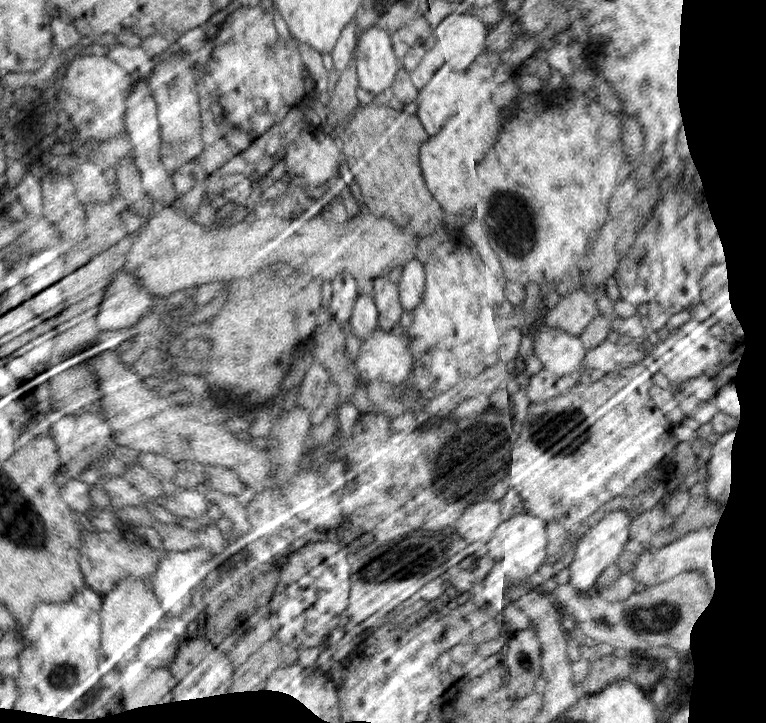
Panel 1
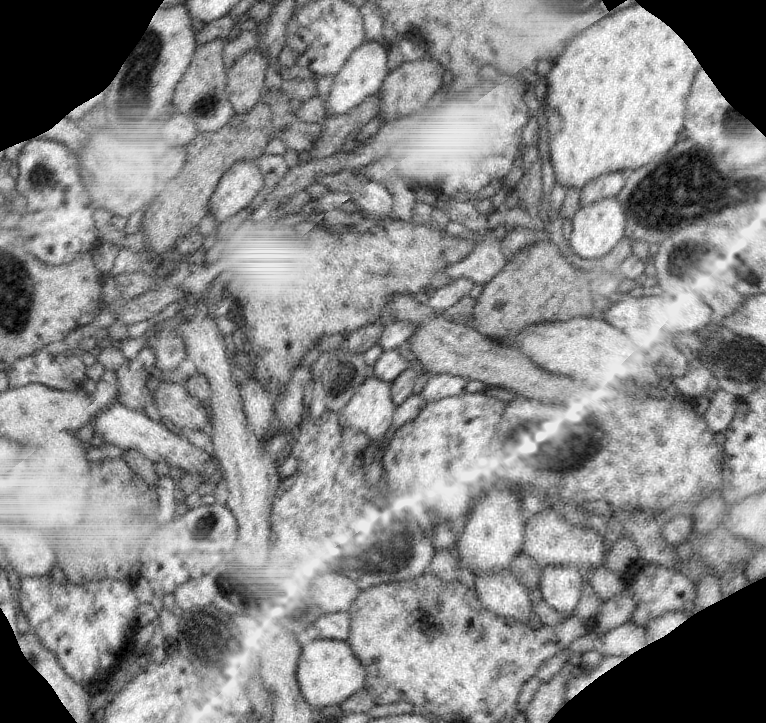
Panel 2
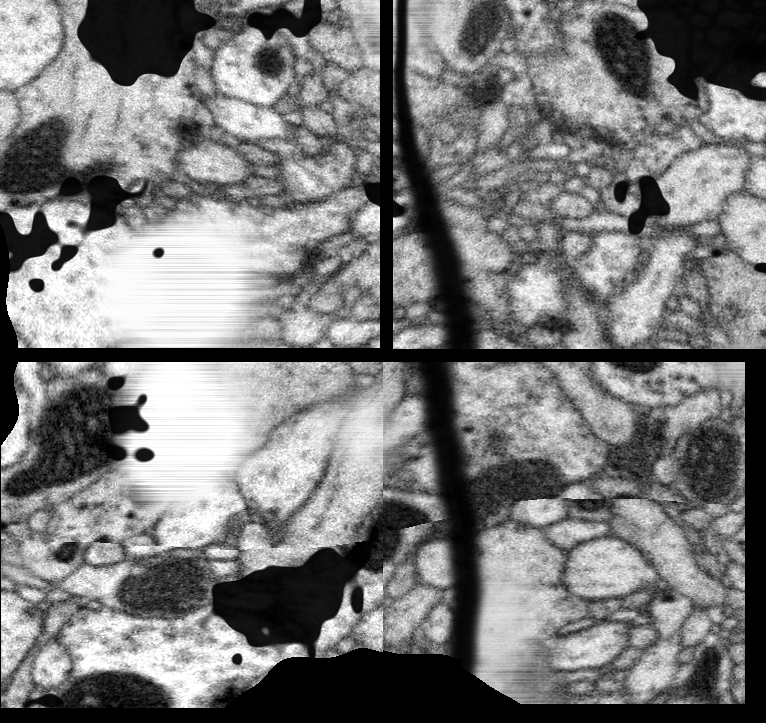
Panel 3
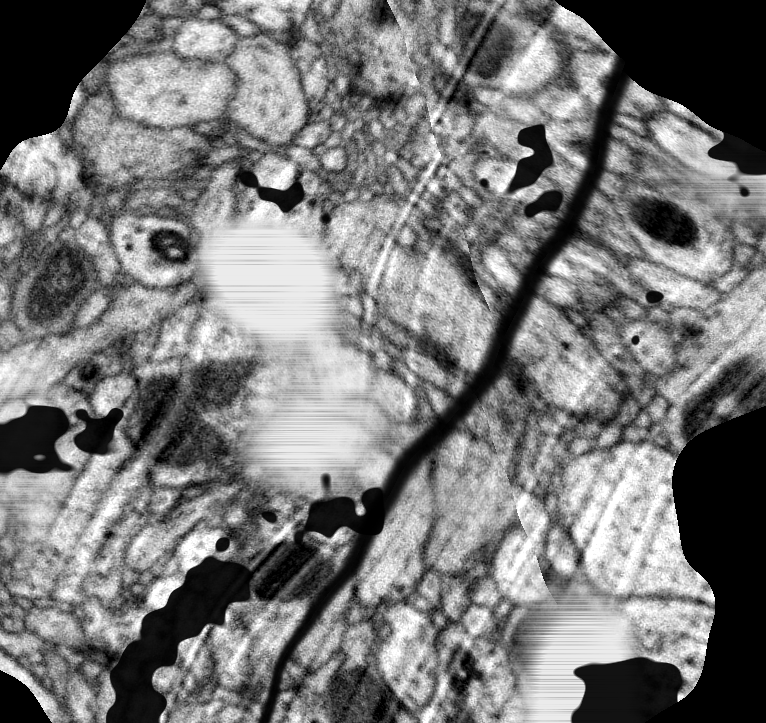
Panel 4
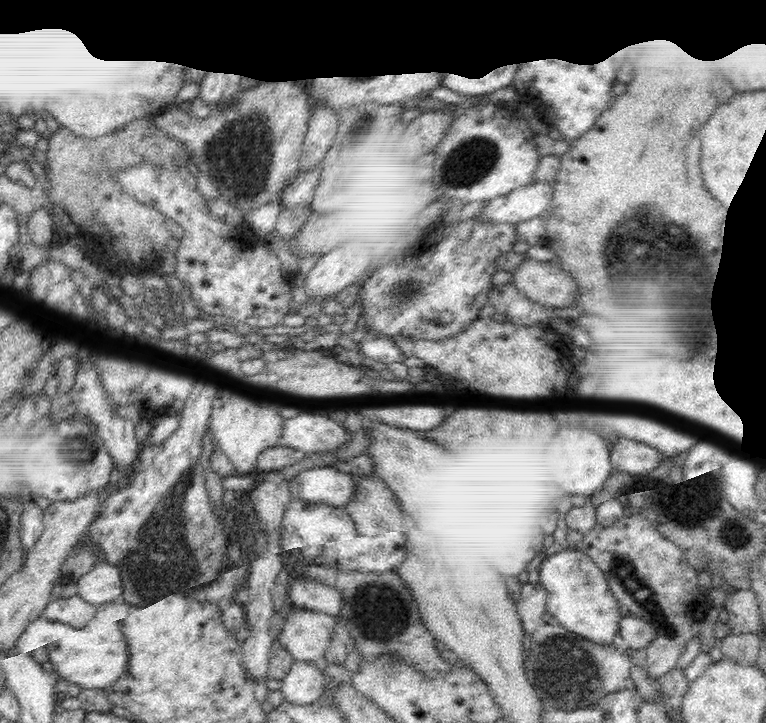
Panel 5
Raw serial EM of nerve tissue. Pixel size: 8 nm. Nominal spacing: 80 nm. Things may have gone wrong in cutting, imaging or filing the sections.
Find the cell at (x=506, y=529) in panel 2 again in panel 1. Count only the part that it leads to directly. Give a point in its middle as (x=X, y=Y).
(x=560, y=353)

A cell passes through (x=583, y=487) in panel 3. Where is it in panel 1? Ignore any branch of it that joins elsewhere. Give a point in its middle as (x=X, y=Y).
(x=478, y=521)

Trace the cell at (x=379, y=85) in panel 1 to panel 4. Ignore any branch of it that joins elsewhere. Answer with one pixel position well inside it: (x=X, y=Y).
(x=526, y=570)

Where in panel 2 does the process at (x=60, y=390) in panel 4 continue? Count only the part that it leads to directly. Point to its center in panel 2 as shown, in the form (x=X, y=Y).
(x=335, y=626)

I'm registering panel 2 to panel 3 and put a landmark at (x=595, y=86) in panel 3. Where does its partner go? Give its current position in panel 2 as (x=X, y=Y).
(x=46, y=290)

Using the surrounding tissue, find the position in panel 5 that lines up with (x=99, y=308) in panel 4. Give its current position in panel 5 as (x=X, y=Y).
(x=36, y=539)

